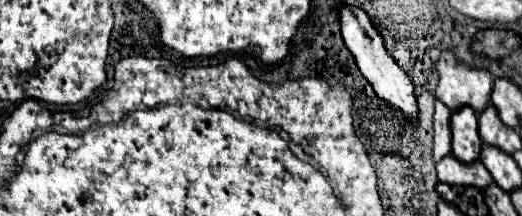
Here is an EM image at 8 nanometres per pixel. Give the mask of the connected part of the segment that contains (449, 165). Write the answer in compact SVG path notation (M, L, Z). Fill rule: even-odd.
M445 156L437 164L437 174L439 174L439 182L449 186L473 186L485 190L487 186L493 184L491 174L487 172L487 168L483 168L481 162L459 164L455 156Z

